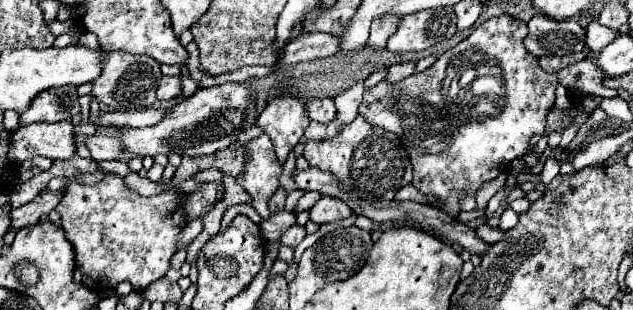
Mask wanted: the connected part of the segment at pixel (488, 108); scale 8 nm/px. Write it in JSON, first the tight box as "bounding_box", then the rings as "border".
{"bounding_box":[358,16,558,218],"border":[[[512,16],[490,18],[474,28],[466,40],[444,52],[428,70],[412,74],[396,86],[380,82],[364,92],[358,112],[372,126],[382,126],[400,136],[414,168],[412,186],[434,198],[436,204],[432,206],[444,210],[450,218],[456,218],[462,210],[474,210],[476,190],[496,178],[514,158],[524,158],[530,140],[546,130],[546,116],[556,100],[558,74],[548,74],[538,66],[538,58],[524,50],[524,36],[526,22]]]}

